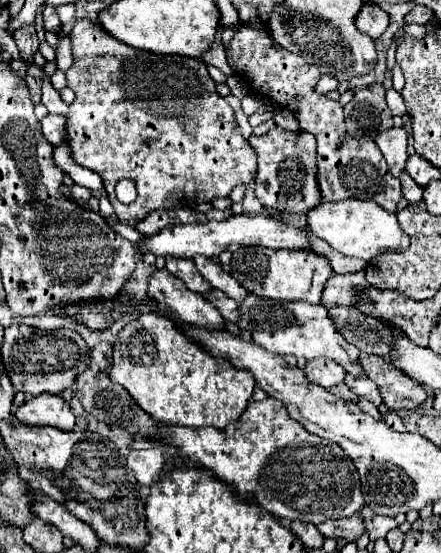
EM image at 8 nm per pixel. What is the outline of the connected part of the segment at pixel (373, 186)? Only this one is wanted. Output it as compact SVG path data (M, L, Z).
M242 27L234 33L232 41L226 45L226 57L230 67L248 77L252 91L274 97L280 105L286 105L300 121L300 129L308 131L318 141L318 183L324 201L342 201L348 197L372 199L382 205L388 213L396 213L396 205L402 199L400 181L388 171L388 165L370 137L352 139L346 133L344 117L340 113L342 105L338 101L328 101L314 93L314 85L320 79L320 69L306 63L300 55L286 49L274 49L272 37L266 33Z

